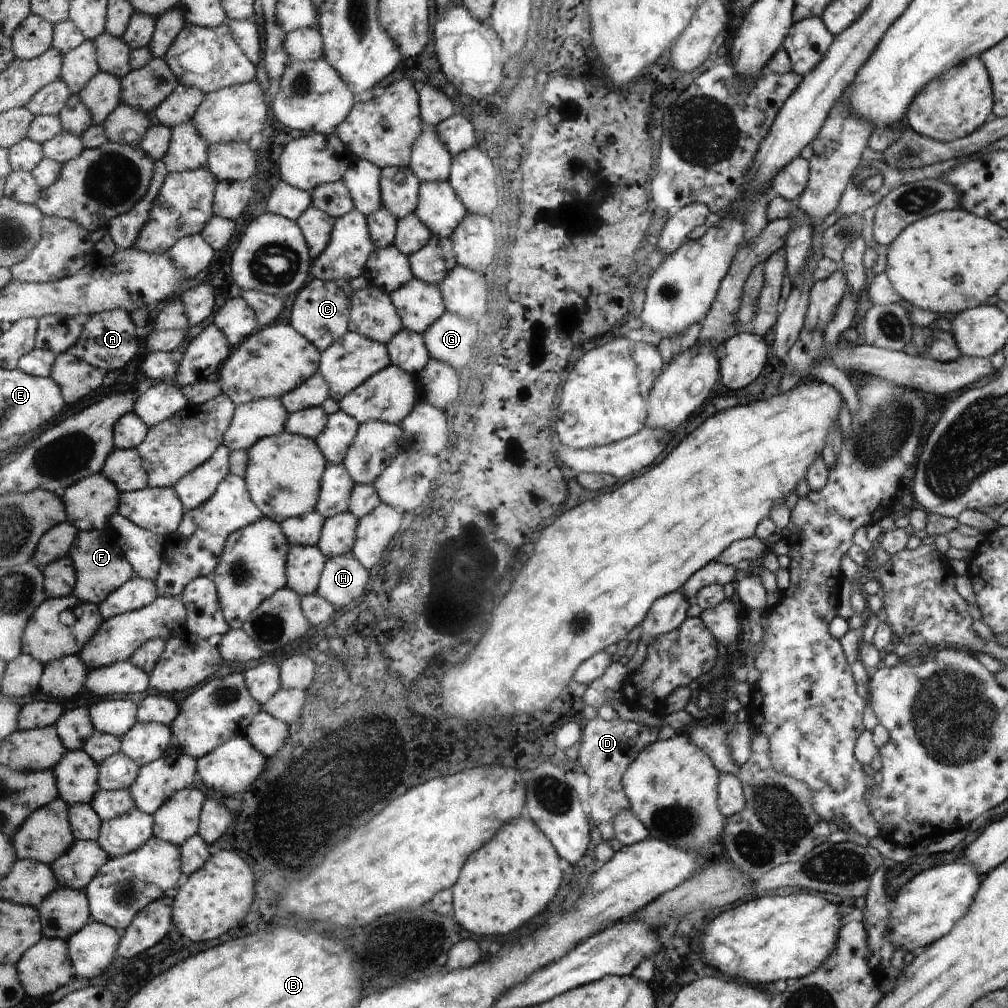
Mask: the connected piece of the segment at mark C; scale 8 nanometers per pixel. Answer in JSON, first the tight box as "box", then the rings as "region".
{"box":[289,279,354,354],"region":[[[312,279],[308,281],[296,296],[292,310],[290,310],[289,324],[296,332],[307,337],[322,354],[332,343],[343,338],[350,330],[351,302],[354,289],[349,281],[323,281]]]}

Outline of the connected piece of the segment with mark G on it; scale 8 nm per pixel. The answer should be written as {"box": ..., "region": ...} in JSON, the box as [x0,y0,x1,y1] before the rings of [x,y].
{"box":[423,313,480,370],"region":[[[446,313],[423,334],[425,344],[432,359],[462,370],[480,334],[479,323],[464,319],[456,314]]]}

